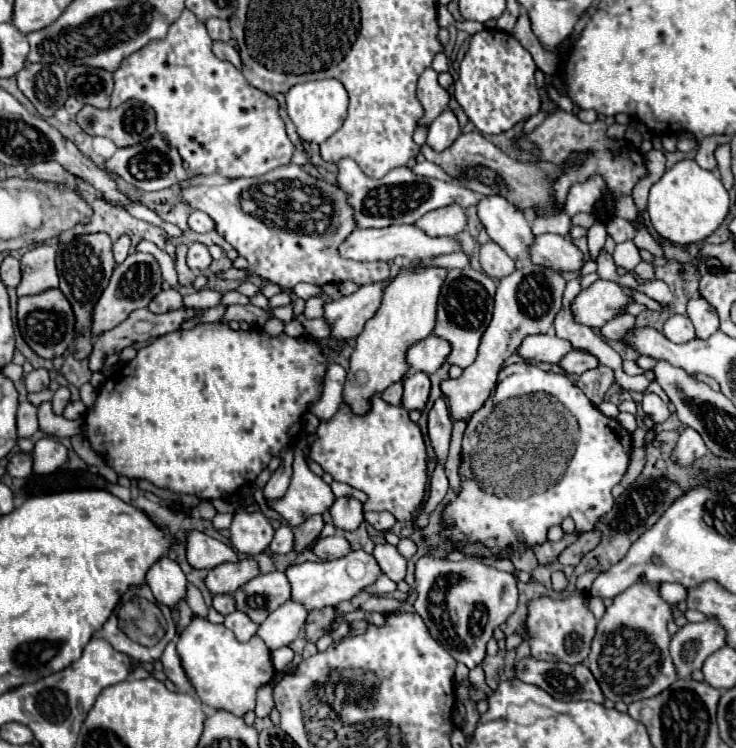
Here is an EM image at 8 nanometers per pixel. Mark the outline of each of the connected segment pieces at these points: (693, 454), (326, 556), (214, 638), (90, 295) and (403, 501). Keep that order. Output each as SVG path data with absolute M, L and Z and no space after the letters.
M686 427L682 433L680 433L680 439L678 439L678 445L674 449L674 459L678 463L692 463L696 457L702 457L706 453L706 445L702 441L702 437L692 429L692 427Z
M336 533L332 537L324 537L324 539L318 539L314 545L312 545L312 551L324 559L324 561L332 561L332 559L340 559L340 557L346 557L352 547L350 543L346 541L346 537L342 533Z
M194 617L192 623L182 631L176 643L182 667L202 703L230 711L232 715L244 717L256 707L256 691L272 681L274 665L270 649L260 637L252 637L248 643L238 643L232 631L224 625L212 625L204 619Z
M86 233L78 235L68 243L62 243L62 251L56 255L56 267L60 275L60 291L66 295L66 299L72 303L74 315L76 315L76 357L84 359L92 351L92 341L94 337L90 335L90 315L92 307L102 295L104 287L110 281L112 269L114 269L114 259L112 259L112 241L108 233Z
M374 397L372 411L358 417L352 415L348 405L342 405L330 421L320 421L316 433L318 441L310 449L310 459L336 481L364 491L368 495L364 511L388 511L402 523L414 519L414 513L426 501L428 463L422 431L410 421L404 407L392 407L382 397Z

